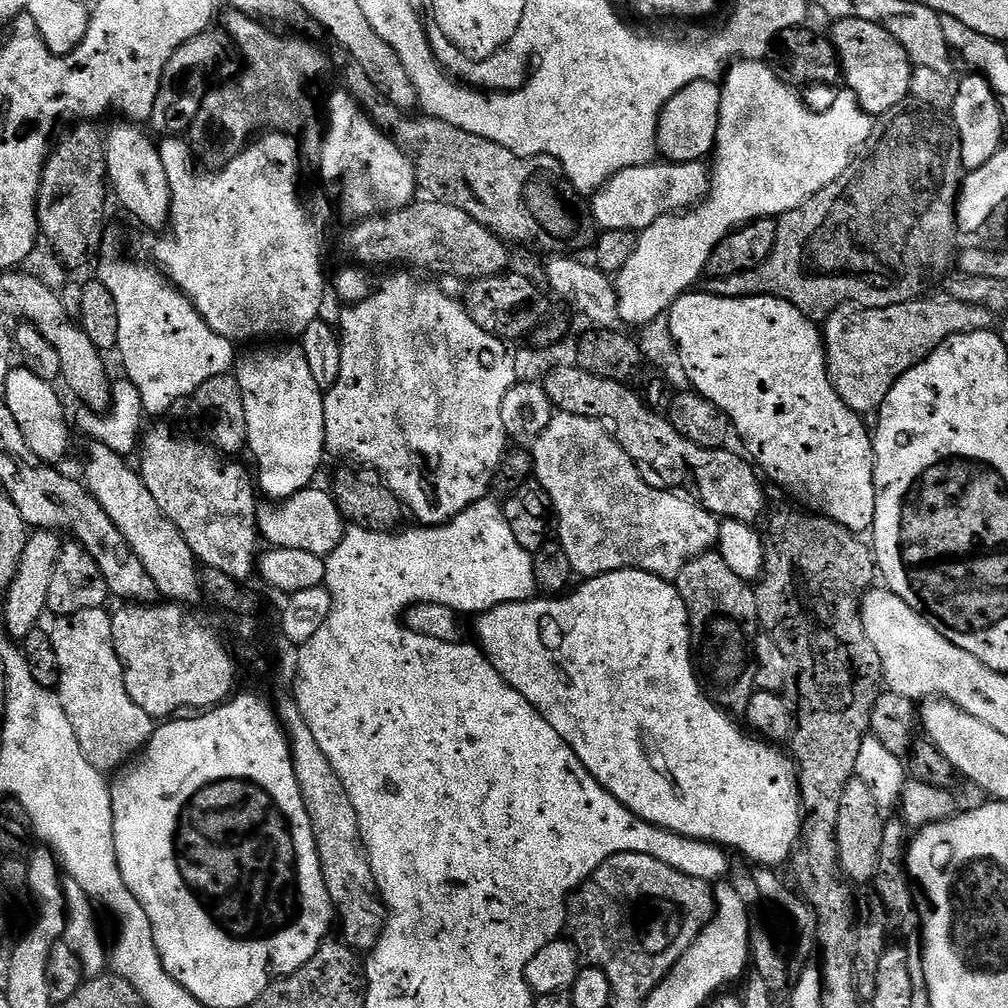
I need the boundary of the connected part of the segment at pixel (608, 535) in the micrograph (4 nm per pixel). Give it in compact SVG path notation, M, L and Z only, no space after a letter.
M556 412L550 426L542 430L530 451L535 483L550 494L558 532L560 528L558 543L562 550L566 550L566 558L570 558L570 566L577 577L591 578L636 568L639 572L649 572L672 582L686 562L717 547L721 521L679 491L655 483L647 484L645 473L629 458L626 450L618 446L611 432L603 428L599 420Z

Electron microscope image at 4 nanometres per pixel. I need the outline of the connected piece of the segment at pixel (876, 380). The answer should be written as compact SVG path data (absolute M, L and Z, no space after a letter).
M921 298L885 308L858 308L854 304L843 304L823 321L822 335L824 356L828 359L828 376L832 379L844 407L853 414L875 413L882 406L886 394L890 394L894 382L898 382L898 378L902 378L902 374L906 374L913 366L922 363L951 336L963 332L987 332L993 327L994 313L982 306L970 306L966 302L947 298L932 299Z

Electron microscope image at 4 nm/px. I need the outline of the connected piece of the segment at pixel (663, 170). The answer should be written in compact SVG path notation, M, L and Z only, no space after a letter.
M691 160L685 164L653 162L634 166L614 174L591 197L590 216L605 232L626 230L639 234L658 222L658 218L683 213L699 204L708 194L709 183L710 168L704 160Z

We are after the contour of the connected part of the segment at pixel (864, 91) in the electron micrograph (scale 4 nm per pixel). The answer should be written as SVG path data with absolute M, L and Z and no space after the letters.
M846 17L837 19L832 26L830 39L840 55L840 67L847 91L858 98L862 110L873 118L897 111L909 99L912 90L914 65L906 50L882 25L872 21Z

